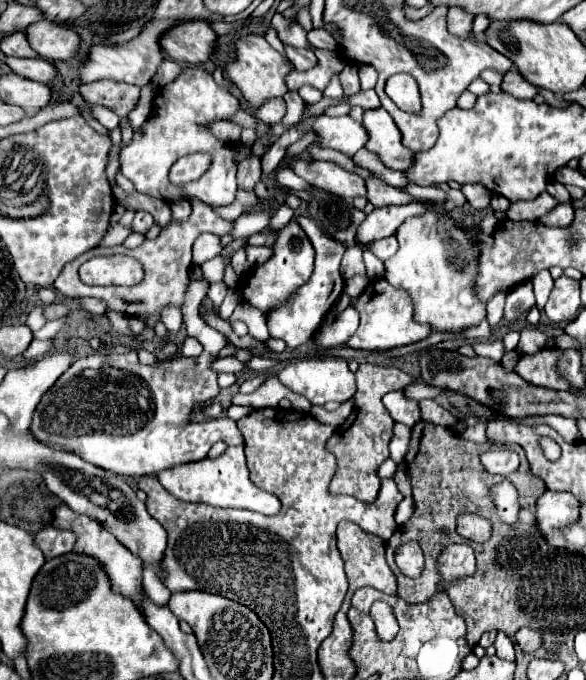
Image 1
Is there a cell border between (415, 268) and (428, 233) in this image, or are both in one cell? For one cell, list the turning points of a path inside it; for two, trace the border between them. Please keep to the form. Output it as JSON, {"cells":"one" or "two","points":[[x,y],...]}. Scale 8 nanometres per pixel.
{"cells":"one","points":[[422,249]]}

